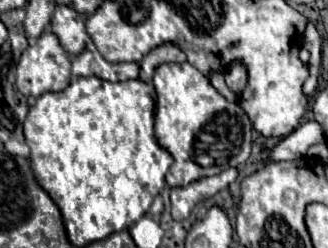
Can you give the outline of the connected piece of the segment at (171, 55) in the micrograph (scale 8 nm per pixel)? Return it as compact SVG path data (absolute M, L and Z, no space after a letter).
M171 42L153 48L153 50L141 60L141 80L151 82L153 70L155 70L159 64L165 64L165 62L185 62L185 52L183 52L177 44L171 44Z

